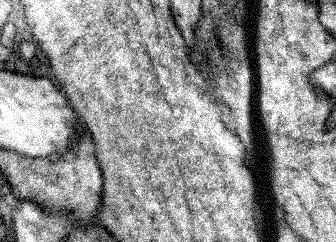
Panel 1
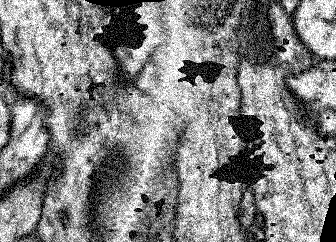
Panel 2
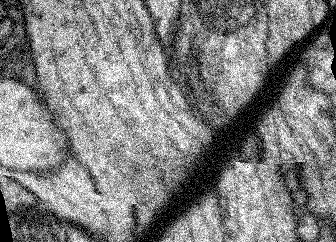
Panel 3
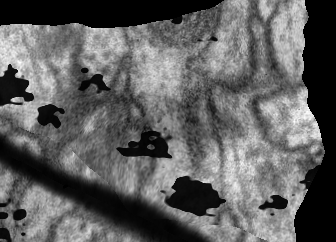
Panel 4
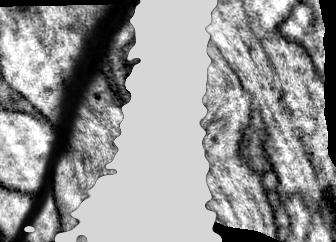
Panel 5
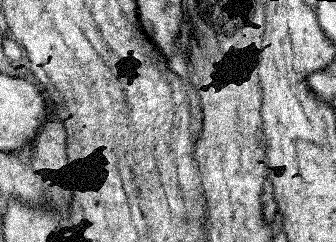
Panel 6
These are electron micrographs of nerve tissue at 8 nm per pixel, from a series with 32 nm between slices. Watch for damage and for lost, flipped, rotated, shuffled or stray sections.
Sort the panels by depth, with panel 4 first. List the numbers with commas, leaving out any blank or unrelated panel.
4, 2, 6, 1, 3, 5

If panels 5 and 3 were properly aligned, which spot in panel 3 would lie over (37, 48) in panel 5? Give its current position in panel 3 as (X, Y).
(58, 5)

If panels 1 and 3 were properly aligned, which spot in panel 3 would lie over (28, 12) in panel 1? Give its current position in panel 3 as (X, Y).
(25, 8)

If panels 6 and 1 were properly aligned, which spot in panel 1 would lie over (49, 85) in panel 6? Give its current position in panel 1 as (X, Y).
(66, 80)

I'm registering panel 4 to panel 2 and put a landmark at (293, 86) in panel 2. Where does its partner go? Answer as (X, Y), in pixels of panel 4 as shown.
(263, 106)

